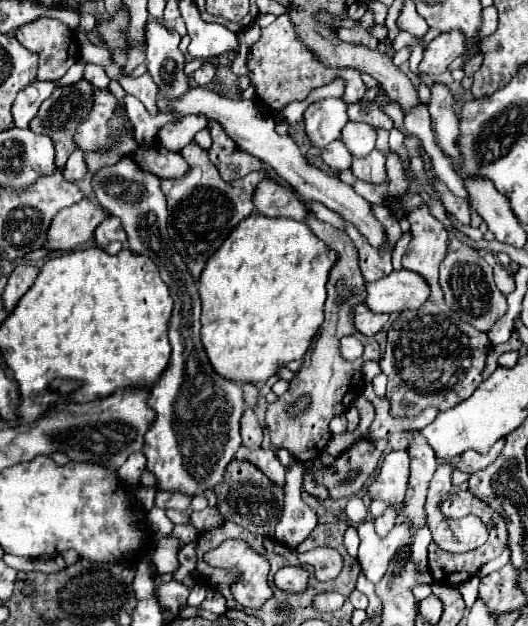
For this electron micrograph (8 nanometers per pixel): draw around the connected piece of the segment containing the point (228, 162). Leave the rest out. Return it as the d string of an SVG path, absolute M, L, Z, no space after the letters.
M210 121L208 127L212 133L212 147L208 149L208 155L210 155L210 161L218 167L220 177L224 181L240 179L240 177L248 175L250 171L256 171L262 167L262 163L258 159L254 159L252 155L246 155L246 151L238 149L238 145L226 135L226 131L222 131L220 123Z

